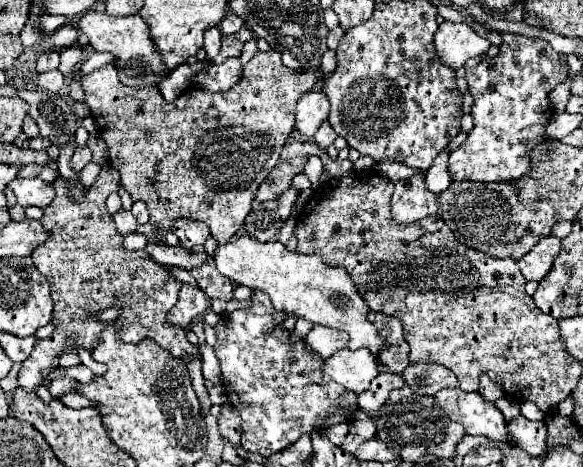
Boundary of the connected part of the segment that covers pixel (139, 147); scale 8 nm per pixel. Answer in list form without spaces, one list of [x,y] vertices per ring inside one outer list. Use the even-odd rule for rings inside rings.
[[[267,50],[257,52],[251,62],[243,66],[243,76],[231,90],[209,92],[191,86],[175,102],[165,102],[157,88],[135,90],[123,86],[113,64],[105,64],[89,74],[81,74],[81,70],[75,68],[73,74],[77,76],[77,72],[85,90],[85,104],[99,124],[101,138],[109,148],[109,164],[119,172],[121,186],[131,194],[131,198],[147,204],[151,214],[149,224],[167,232],[179,218],[201,220],[207,222],[217,244],[227,244],[243,226],[259,184],[279,162],[281,148],[295,130],[297,100],[311,92],[317,80],[323,78],[321,68],[291,70],[283,66],[277,50]]]

